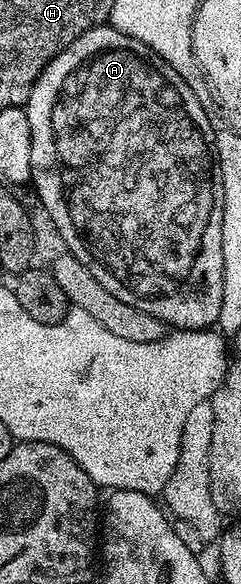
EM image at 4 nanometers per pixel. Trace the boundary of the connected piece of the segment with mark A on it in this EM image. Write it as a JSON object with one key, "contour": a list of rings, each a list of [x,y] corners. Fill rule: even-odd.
{"contour":[[[104,24],[97,28],[89,28],[89,32],[77,36],[77,40],[73,40],[73,44],[69,44],[69,48],[61,51],[40,72],[38,80],[31,85],[31,94],[27,97],[25,109],[31,133],[31,182],[33,187],[35,186],[36,192],[39,193],[39,202],[47,209],[47,214],[51,217],[56,232],[63,237],[63,242],[67,245],[64,247],[70,254],[77,256],[77,260],[81,260],[81,264],[85,264],[85,268],[89,268],[89,272],[93,272],[93,276],[97,276],[97,280],[101,280],[101,284],[105,284],[105,288],[109,288],[109,292],[113,292],[113,296],[117,296],[117,300],[125,300],[125,304],[133,304],[133,308],[141,308],[141,312],[149,312],[149,316],[157,316],[166,327],[175,330],[206,330],[218,323],[223,299],[223,177],[219,167],[219,153],[215,147],[215,133],[211,127],[212,117],[205,112],[203,99],[197,93],[196,87],[194,85],[191,87],[186,82],[187,80],[184,75],[178,74],[164,58],[157,56],[157,52],[153,52],[148,46],[141,44],[141,40],[116,30],[110,24]]]}

